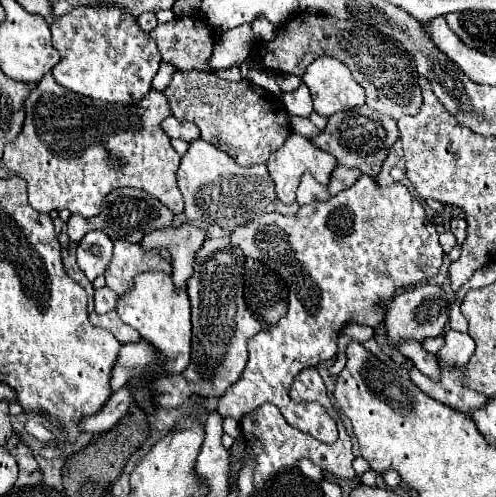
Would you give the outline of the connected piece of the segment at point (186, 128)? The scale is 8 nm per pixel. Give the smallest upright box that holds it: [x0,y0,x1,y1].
[161,116,199,142]

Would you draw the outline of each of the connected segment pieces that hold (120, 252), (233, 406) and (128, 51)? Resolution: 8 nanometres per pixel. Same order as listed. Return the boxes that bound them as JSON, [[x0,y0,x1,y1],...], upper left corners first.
[[105,240,171,292],[217,176,443,442],[49,8,161,104]]

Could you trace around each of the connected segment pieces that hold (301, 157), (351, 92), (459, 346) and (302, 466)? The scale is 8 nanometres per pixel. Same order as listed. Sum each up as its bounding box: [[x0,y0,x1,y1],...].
[[267,134,337,204],[303,56,365,116],[439,330,475,368],[297,458,323,480]]

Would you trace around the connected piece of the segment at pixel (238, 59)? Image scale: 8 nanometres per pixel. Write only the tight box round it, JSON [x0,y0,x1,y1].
[211,24,255,68]

